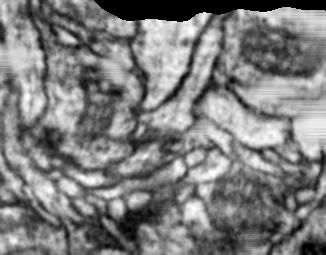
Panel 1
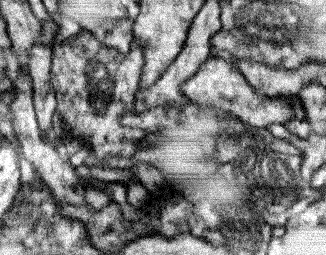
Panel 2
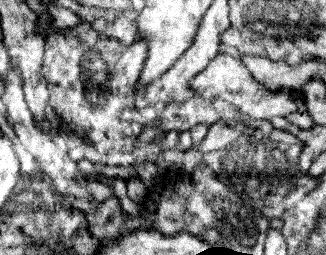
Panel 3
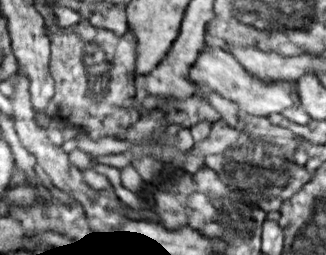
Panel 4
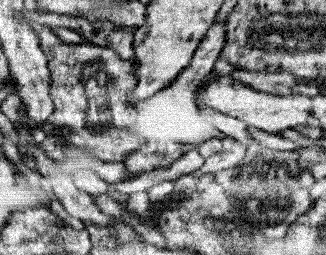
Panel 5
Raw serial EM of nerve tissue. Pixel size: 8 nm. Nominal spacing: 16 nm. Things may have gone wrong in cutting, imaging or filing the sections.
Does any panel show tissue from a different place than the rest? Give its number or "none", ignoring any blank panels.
none

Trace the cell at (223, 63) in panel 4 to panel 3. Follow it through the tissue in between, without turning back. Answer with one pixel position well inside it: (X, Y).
(227, 79)

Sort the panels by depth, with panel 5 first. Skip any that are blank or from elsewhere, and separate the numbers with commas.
5, 1, 4, 3, 2

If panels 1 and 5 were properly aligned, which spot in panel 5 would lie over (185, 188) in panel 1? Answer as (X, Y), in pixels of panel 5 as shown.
(204, 176)

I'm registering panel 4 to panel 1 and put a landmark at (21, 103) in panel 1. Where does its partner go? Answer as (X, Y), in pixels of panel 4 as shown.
(31, 89)

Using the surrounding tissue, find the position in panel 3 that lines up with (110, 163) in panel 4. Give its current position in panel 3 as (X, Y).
(118, 174)

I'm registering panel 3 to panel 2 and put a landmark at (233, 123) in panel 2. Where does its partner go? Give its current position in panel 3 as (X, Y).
(232, 114)

